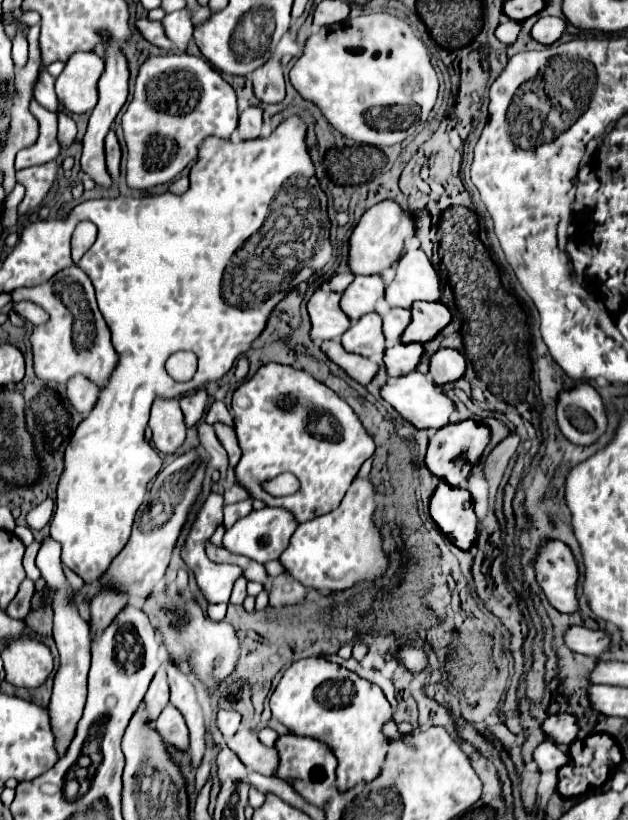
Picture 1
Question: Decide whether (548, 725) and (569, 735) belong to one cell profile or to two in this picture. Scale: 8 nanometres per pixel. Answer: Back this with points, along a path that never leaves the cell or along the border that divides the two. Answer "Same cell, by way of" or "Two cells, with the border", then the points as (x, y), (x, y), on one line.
Same cell, by way of (559, 731)

